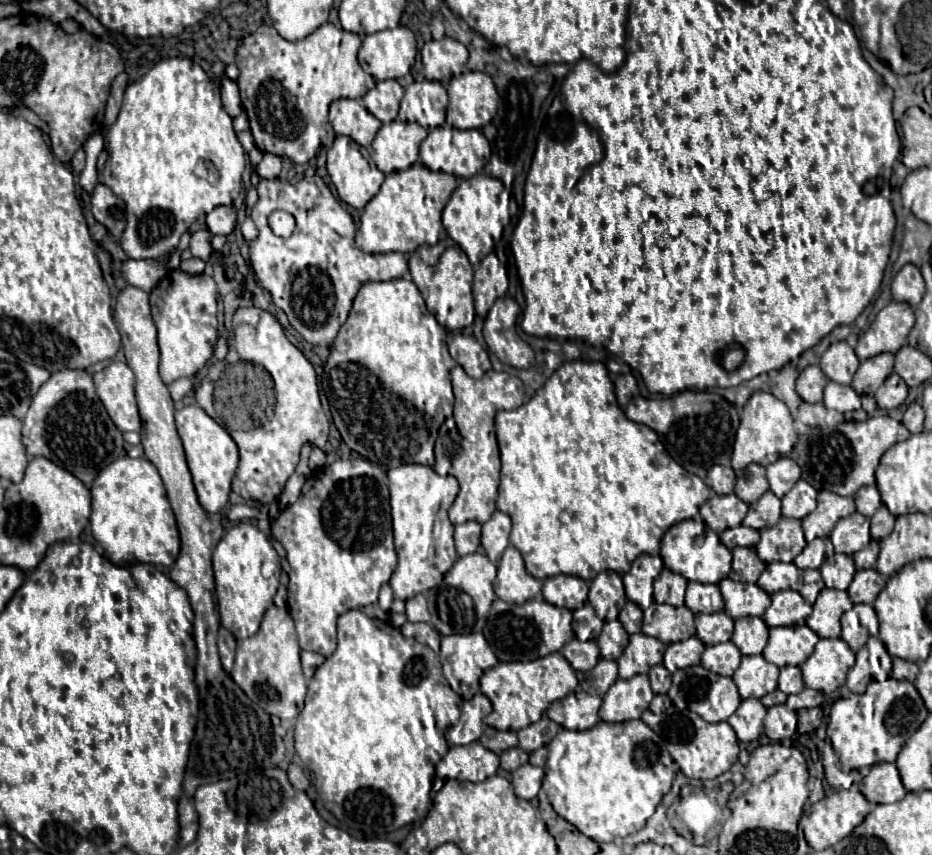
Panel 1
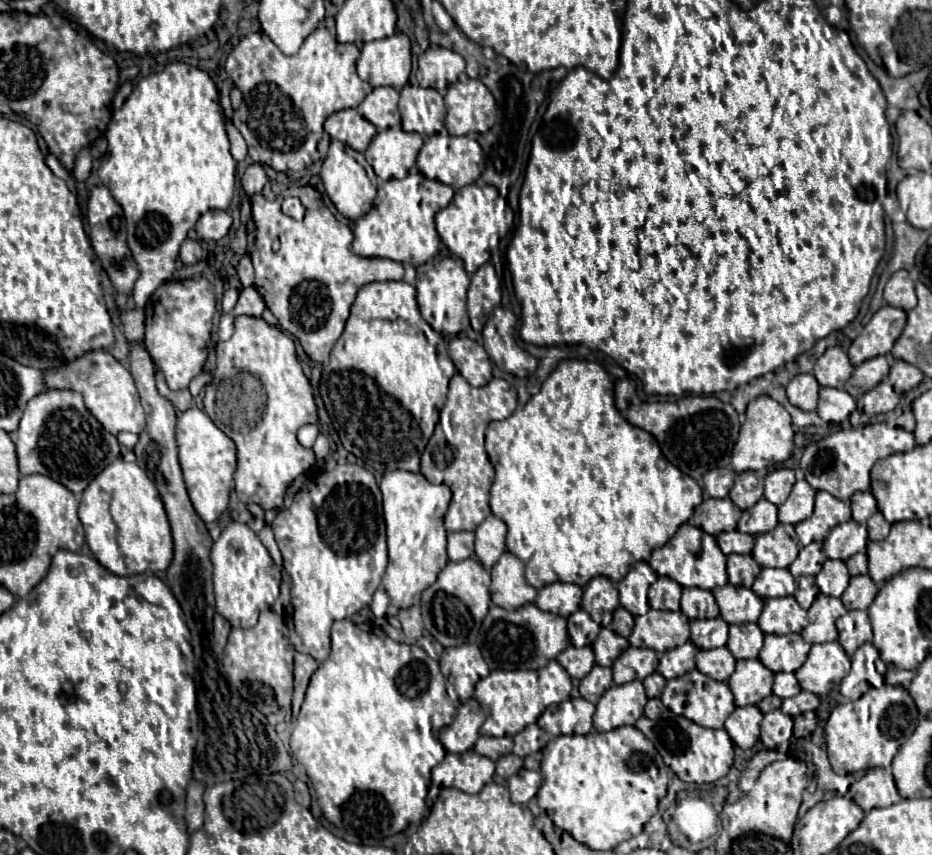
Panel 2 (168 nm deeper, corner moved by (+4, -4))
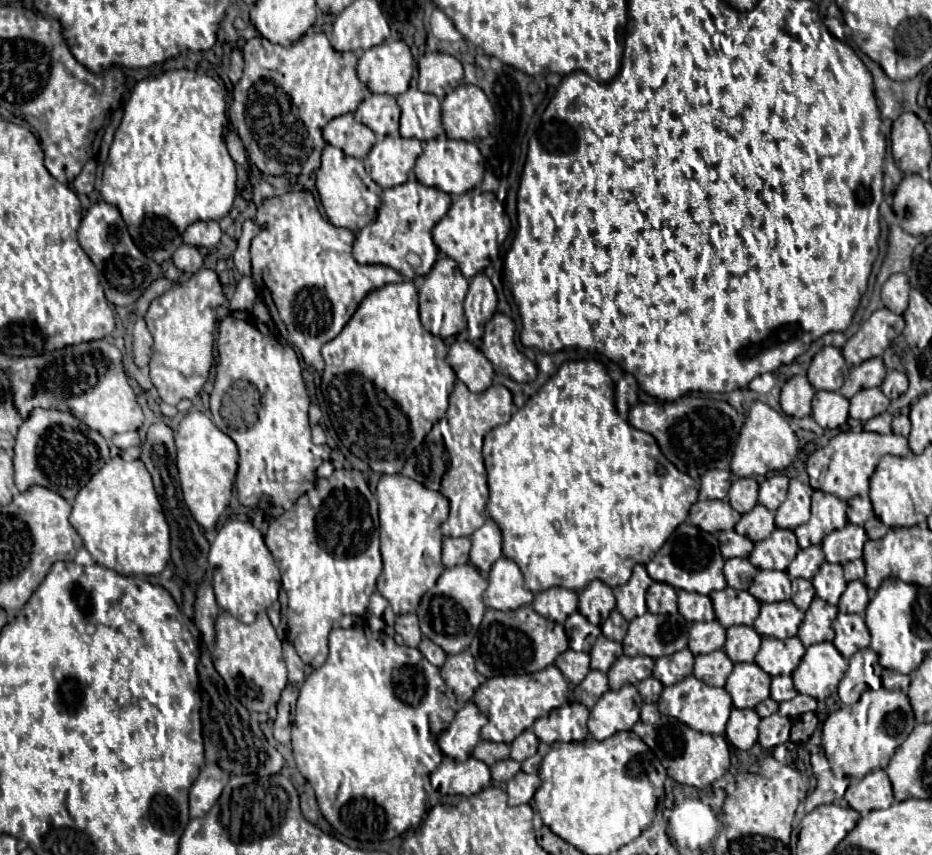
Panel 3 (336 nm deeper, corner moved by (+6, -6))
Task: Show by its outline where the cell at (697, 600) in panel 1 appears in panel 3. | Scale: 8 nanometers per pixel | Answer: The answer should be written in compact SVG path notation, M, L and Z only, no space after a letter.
M678 591L678 611L686 621L708 621L712 619L712 603L710 597L700 593Z

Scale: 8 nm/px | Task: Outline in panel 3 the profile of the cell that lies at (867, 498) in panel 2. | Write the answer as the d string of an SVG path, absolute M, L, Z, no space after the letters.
M852 497L848 501L848 521L854 525L864 525L870 517L874 517L874 509L870 499L866 497Z

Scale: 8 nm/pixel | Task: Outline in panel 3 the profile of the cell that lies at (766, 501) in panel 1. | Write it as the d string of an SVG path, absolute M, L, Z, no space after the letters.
M760 503L750 513L742 515L742 519L736 525L736 533L748 537L752 543L766 539L774 529L774 513Z

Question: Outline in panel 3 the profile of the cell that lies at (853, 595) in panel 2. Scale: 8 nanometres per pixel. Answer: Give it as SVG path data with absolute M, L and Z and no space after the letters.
M850 581L844 595L840 597L838 611L840 613L862 613L868 605L868 587L862 581Z

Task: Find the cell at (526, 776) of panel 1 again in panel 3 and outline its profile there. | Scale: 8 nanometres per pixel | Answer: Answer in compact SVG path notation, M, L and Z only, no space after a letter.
M520 771L514 779L508 781L506 785L506 793L508 793L508 805L522 805L522 803L530 803L536 789L540 787L540 777L538 775L528 775L524 771Z

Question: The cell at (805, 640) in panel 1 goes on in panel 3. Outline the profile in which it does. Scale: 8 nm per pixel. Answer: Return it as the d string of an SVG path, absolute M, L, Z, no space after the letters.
M762 637L762 647L756 655L756 663L768 675L792 675L792 671L804 657L804 651L806 649L798 637L790 637L784 641Z

